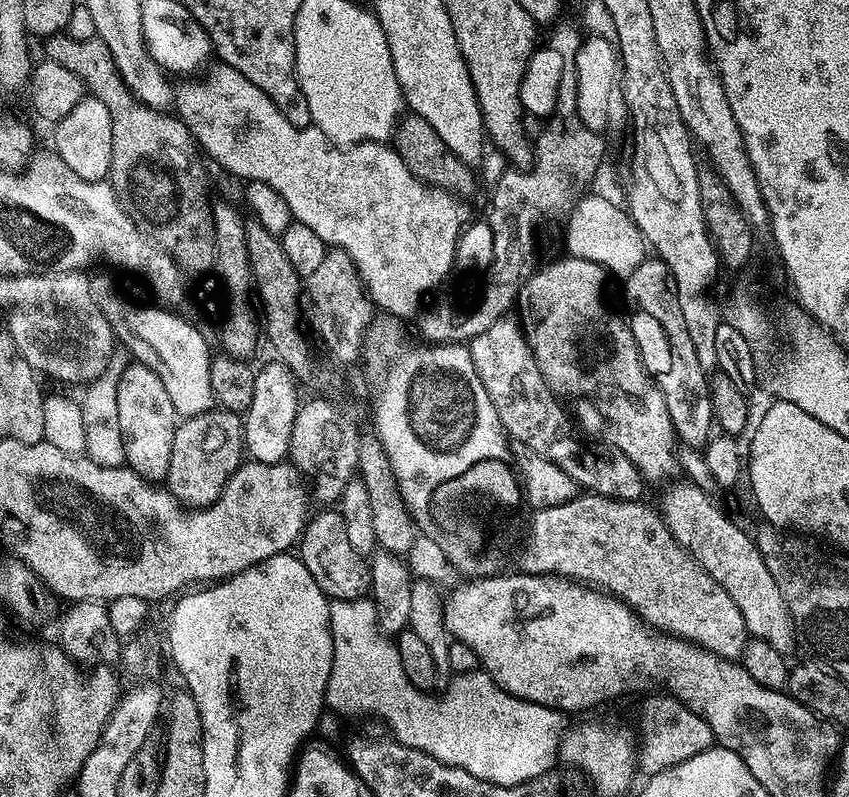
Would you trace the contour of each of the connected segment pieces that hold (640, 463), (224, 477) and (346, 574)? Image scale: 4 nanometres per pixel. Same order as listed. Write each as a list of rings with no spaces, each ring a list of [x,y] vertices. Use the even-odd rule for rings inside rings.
[[[565,255],[563,259],[548,264],[545,268],[537,267],[532,277],[520,288],[519,299],[522,304],[524,300],[524,309],[521,310],[519,319],[523,327],[530,330],[526,339],[538,362],[540,373],[557,397],[592,396],[596,392],[596,408],[604,415],[604,420],[612,431],[611,443],[614,447],[622,450],[626,458],[634,462],[636,469],[644,475],[645,481],[666,482],[680,474],[682,469],[676,431],[670,420],[665,396],[652,381],[652,376],[642,362],[640,348],[631,327],[625,321],[623,324],[618,317],[611,316],[604,305],[604,268],[598,266],[598,262],[590,262],[577,256]],[[580,356],[592,357],[583,364]]]
[[[213,410],[181,419],[170,446],[167,491],[185,509],[208,508],[220,497],[226,482],[240,467],[245,452],[244,426],[237,413]]]
[[[320,510],[304,525],[303,533],[298,541],[298,559],[304,563],[306,570],[318,582],[325,596],[332,600],[359,600],[369,595],[372,586],[372,569],[369,561],[346,542],[346,522],[339,511]]]

